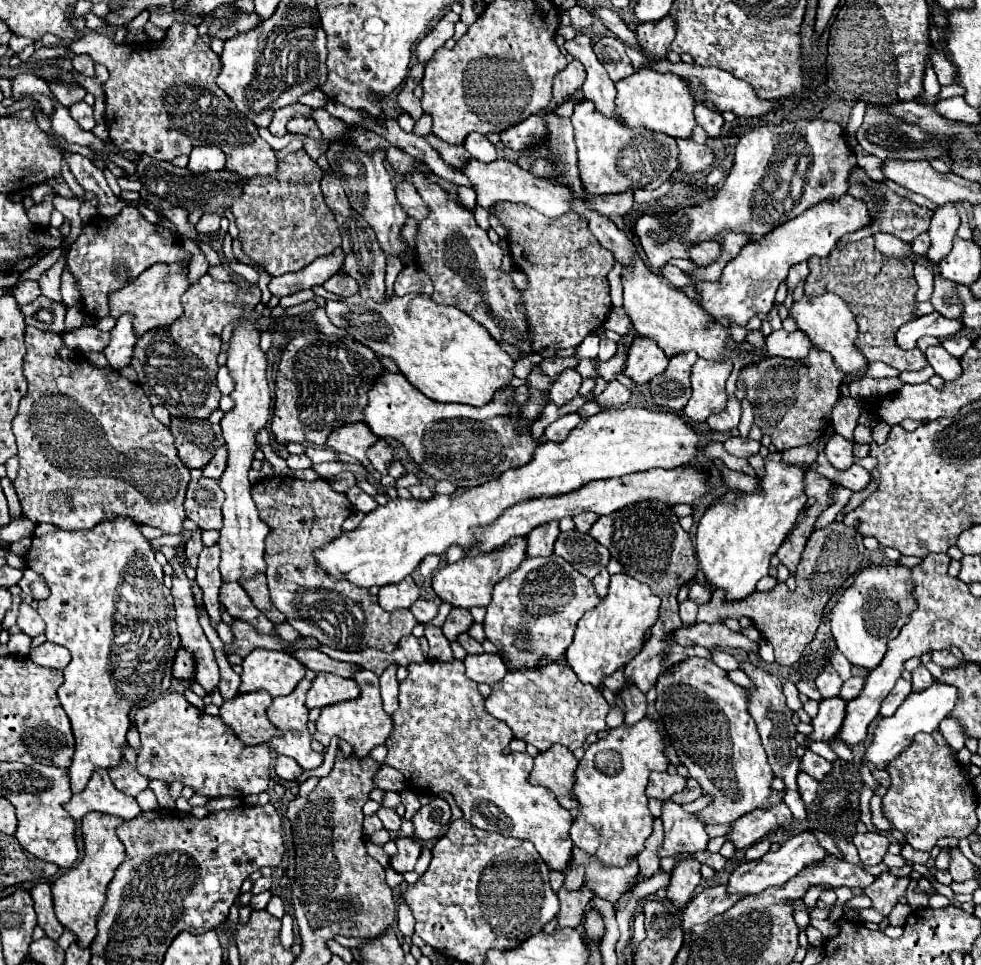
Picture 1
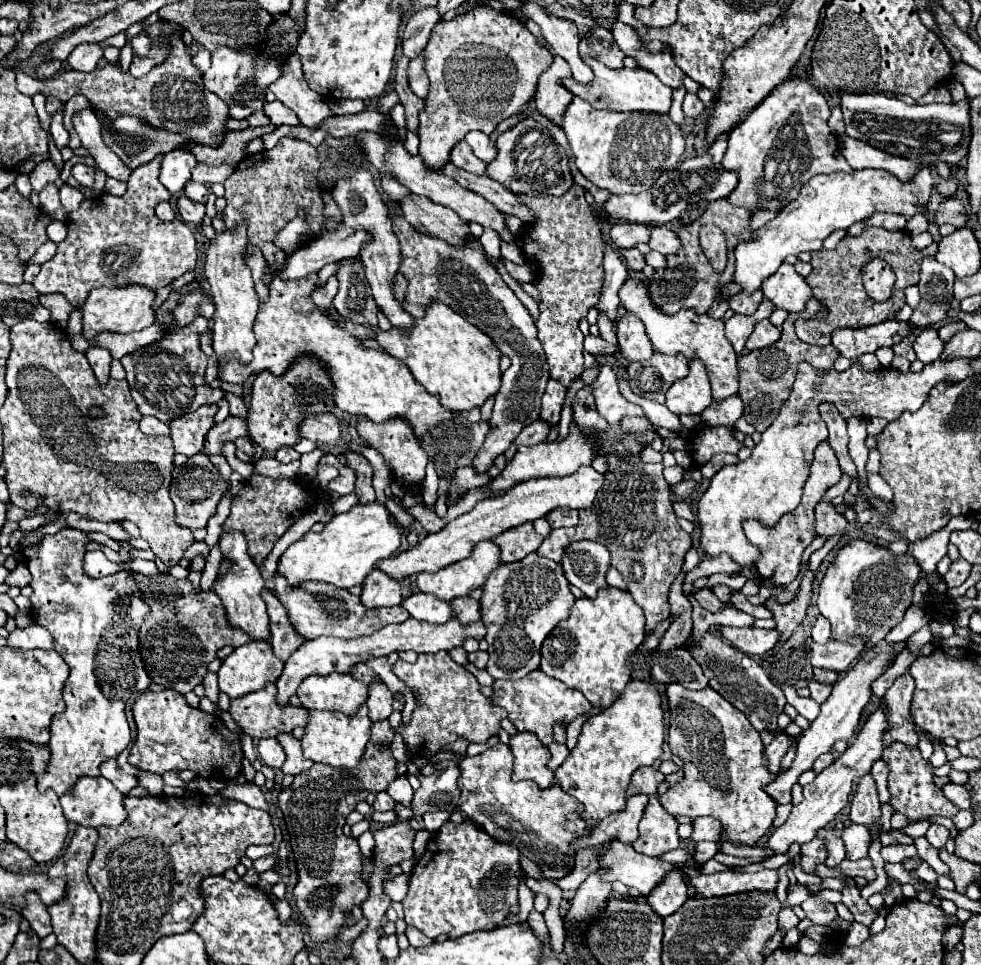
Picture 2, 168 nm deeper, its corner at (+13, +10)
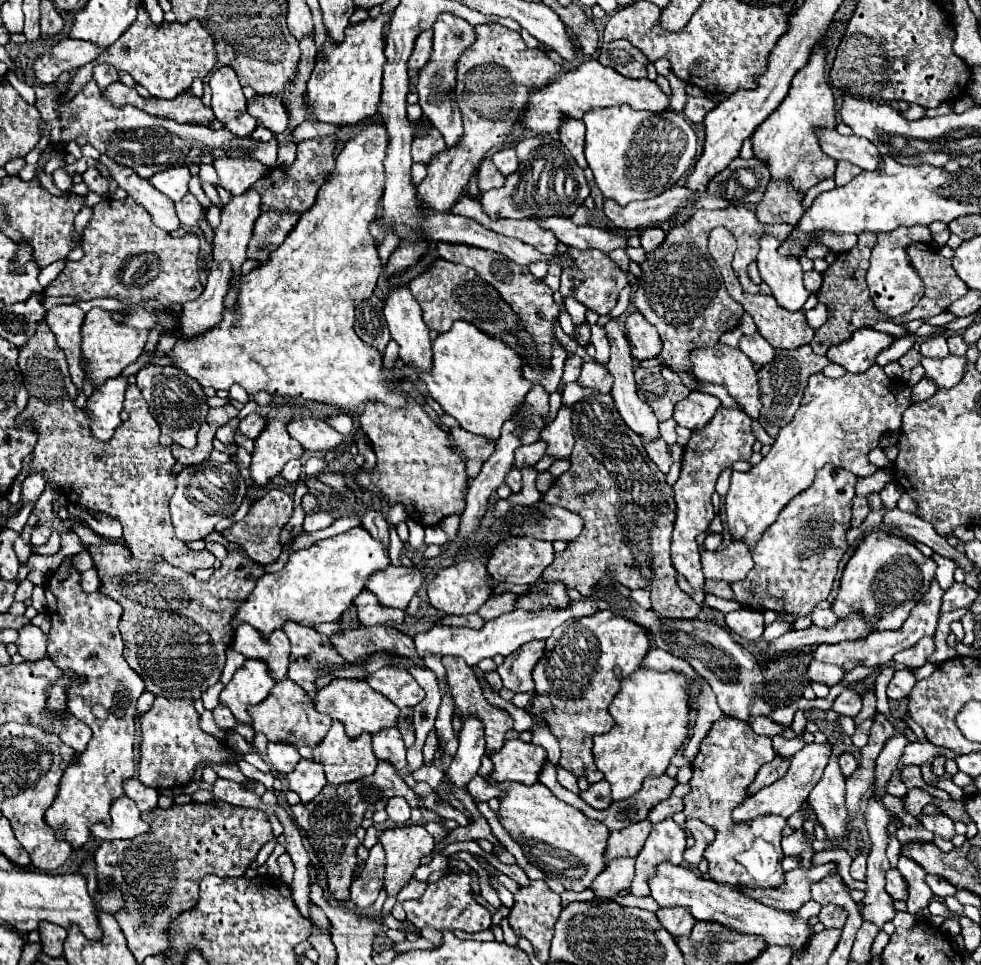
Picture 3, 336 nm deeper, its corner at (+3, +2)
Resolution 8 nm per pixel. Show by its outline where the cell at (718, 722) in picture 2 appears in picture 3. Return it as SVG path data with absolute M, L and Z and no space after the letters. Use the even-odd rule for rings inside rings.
M723 715L713 723L701 749L693 761L693 777L689 781L689 795L683 797L685 817L693 817L711 825L715 829L715 841L705 849L705 859L709 861L709 875L717 883L729 883L733 887L777 887L783 879L783 851L781 851L781 831L785 819L779 815L761 815L761 819L751 819L749 823L733 823L733 809L741 805L747 795L745 787L753 783L757 771L775 759L771 739L767 735L757 735L747 721L731 715Z

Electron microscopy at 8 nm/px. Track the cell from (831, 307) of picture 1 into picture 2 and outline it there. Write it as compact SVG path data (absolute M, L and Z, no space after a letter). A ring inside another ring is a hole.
M783 263L771 277L767 277L761 285L761 291L775 307L781 307L789 313L801 313L805 303L813 297L805 279L789 263Z

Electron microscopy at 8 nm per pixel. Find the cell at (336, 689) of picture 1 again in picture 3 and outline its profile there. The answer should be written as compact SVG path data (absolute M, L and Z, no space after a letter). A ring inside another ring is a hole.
M333 679L329 685L317 691L315 695L315 709L319 713L329 715L331 719L337 719L345 725L345 731L349 737L357 737L363 731L377 733L381 729L393 727L397 723L395 717L399 717L399 707L395 707L387 697L377 693L369 687L367 681L361 679Z

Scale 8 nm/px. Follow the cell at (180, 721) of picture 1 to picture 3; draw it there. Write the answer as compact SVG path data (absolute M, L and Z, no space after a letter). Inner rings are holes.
M155 697L153 707L139 717L141 721L141 757L139 781L155 789L185 787L193 781L197 767L211 767L233 763L235 751L199 727L199 713L191 699L165 699Z

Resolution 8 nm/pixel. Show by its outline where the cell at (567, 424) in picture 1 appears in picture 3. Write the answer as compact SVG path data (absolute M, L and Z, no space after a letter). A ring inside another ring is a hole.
M537 441L531 445L523 445L515 451L515 467L523 469L529 465L535 465L543 455L545 455L545 443Z

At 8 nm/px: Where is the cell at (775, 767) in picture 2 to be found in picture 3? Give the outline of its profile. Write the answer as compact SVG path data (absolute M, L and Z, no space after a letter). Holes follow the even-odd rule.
M777 755L773 761L769 761L767 765L763 765L763 767L759 769L759 773L757 773L755 781L749 785L747 793L749 793L749 795L755 795L759 789L763 789L763 787L775 783L777 779L781 779L781 775L785 775L787 769L789 769L789 759Z

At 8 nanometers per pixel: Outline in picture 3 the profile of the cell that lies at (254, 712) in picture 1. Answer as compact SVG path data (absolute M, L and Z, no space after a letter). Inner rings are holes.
M291 679L279 681L265 701L249 707L249 715L253 719L251 725L253 725L255 733L265 733L267 741L287 741L289 745L293 745L297 749L301 745L315 747L327 735L327 731L331 727L329 715L321 715L315 709L311 695L307 691L303 691Z

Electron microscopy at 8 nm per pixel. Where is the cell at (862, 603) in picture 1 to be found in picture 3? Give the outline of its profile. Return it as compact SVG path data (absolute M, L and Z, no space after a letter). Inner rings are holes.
M873 531L849 557L841 575L837 597L831 603L831 611L839 619L853 611L865 611L865 615L877 615L877 611L881 611L877 631L897 629L909 617L909 611L919 603L921 595L929 589L935 569L937 563L931 557L925 557L915 545L895 535Z

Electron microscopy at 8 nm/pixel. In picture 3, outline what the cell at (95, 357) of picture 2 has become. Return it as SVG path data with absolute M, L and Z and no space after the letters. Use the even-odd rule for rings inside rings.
M123 375L107 379L105 383L95 387L93 395L87 401L87 407L95 415L91 419L91 431L101 441L111 439L115 427L121 423L119 413L123 409L125 387L127 387L127 379Z

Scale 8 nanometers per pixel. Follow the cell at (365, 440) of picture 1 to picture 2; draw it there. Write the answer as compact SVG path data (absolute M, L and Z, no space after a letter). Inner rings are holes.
M323 413L323 415L309 415L299 423L299 435L303 439L331 445L341 439L341 423L335 415Z

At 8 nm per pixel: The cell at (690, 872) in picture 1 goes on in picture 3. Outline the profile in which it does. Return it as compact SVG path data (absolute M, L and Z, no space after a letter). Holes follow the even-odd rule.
M685 907L659 909L655 915L657 915L657 919L661 921L661 925L663 925L673 937L689 935L691 929L693 929L693 925L695 925L695 919L689 915L689 911L685 911Z

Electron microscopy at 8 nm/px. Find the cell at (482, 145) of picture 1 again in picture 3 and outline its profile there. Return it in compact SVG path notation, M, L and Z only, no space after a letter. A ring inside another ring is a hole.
M501 149L497 153L491 155L495 167L503 173L503 175L511 175L513 171L517 171L519 167L519 161L517 161L517 155L515 155L515 149Z

